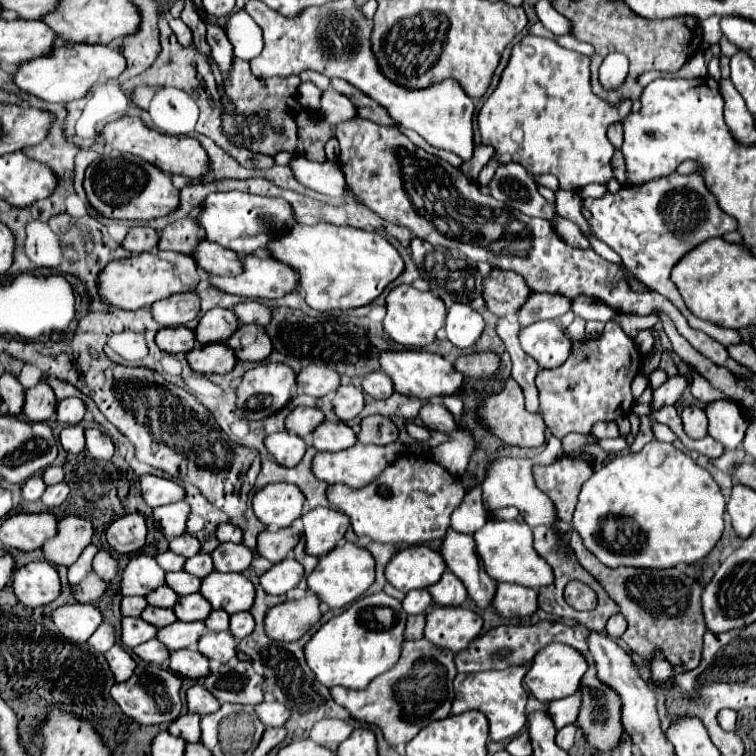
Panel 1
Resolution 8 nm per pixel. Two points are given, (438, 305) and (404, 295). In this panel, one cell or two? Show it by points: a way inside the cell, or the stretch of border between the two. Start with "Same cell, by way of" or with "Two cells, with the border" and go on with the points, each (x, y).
Same cell, by way of (421, 303)

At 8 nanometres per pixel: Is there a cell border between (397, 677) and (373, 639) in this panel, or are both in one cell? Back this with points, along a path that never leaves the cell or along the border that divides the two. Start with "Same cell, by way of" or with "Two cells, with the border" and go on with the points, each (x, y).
Two cells, with the border (370, 685), (372, 680), (375, 680), (380, 674), (388, 672), (389, 669), (396, 666), (397, 661), (400, 660), (402, 644), (405, 641)

